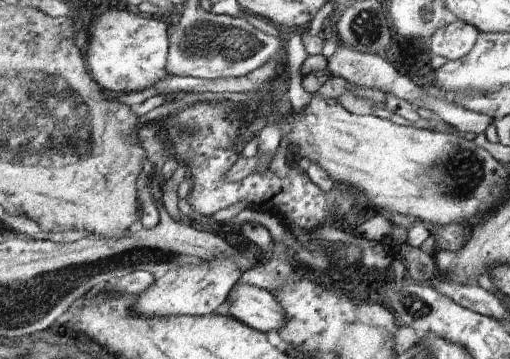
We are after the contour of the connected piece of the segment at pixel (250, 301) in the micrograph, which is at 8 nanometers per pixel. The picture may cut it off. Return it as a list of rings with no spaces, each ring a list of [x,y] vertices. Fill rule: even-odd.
[[[237,284],[227,303],[230,316],[256,331],[268,335],[286,327],[287,313],[273,292],[256,286]]]

